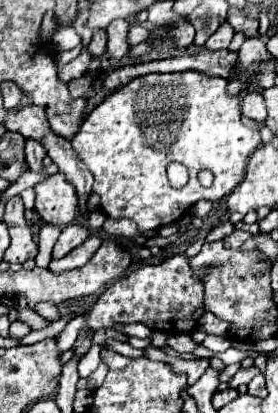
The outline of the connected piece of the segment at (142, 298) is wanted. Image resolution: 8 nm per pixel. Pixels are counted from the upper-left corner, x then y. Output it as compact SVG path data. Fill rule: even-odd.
M173 256L157 266L143 266L123 278L119 282L107 286L105 294L97 300L97 304L91 308L89 314L75 316L63 332L57 334L55 342L59 352L69 350L79 332L85 326L91 326L93 330L101 328L113 328L115 322L143 322L151 330L161 330L169 334L181 334L191 332L199 324L199 318L203 316L203 286L199 278L195 278L195 272L189 266L189 260L185 256Z

